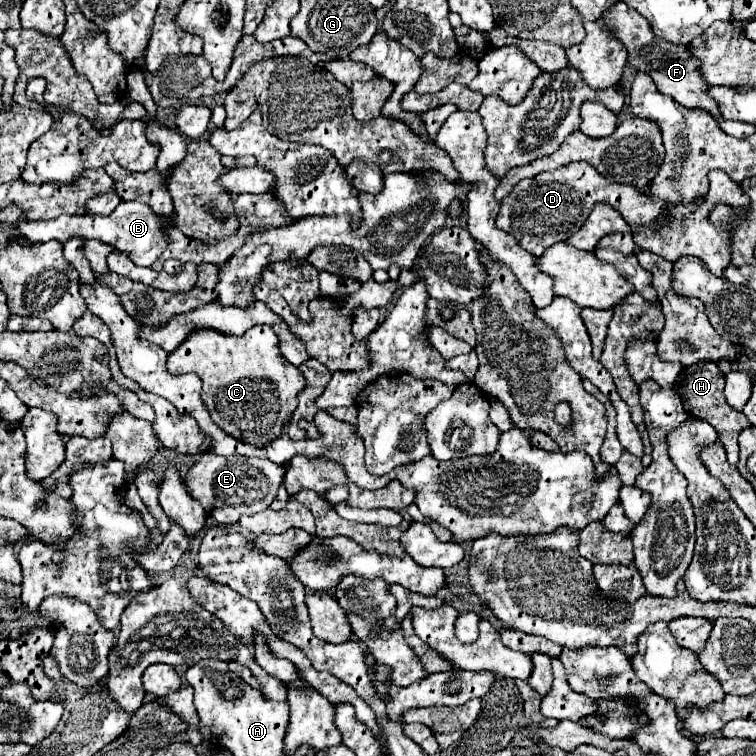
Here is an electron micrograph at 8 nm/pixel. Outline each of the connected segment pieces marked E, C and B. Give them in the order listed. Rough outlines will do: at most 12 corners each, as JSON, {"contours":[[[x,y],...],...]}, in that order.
{"contours":[[[208,452],[184,482],[218,524],[270,506],[284,466]],[[264,324],[192,330],[166,366],[198,374],[230,436],[262,446],[304,388]],[[148,204],[20,222],[32,242],[100,240],[152,266],[168,238]]]}

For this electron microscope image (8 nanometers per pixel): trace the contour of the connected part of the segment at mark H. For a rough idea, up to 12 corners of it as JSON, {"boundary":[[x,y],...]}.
{"boundary":[[714,362],[686,366],[674,390],[684,410],[712,424],[736,468],[750,424],[724,398]]}

